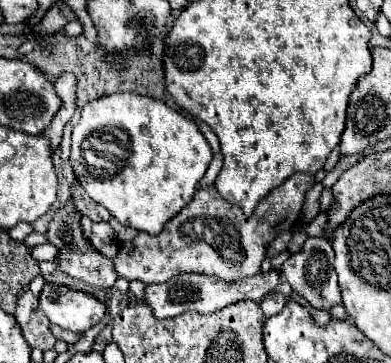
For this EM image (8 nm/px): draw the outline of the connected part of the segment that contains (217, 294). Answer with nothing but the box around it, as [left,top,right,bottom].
[145,269,279,319]

